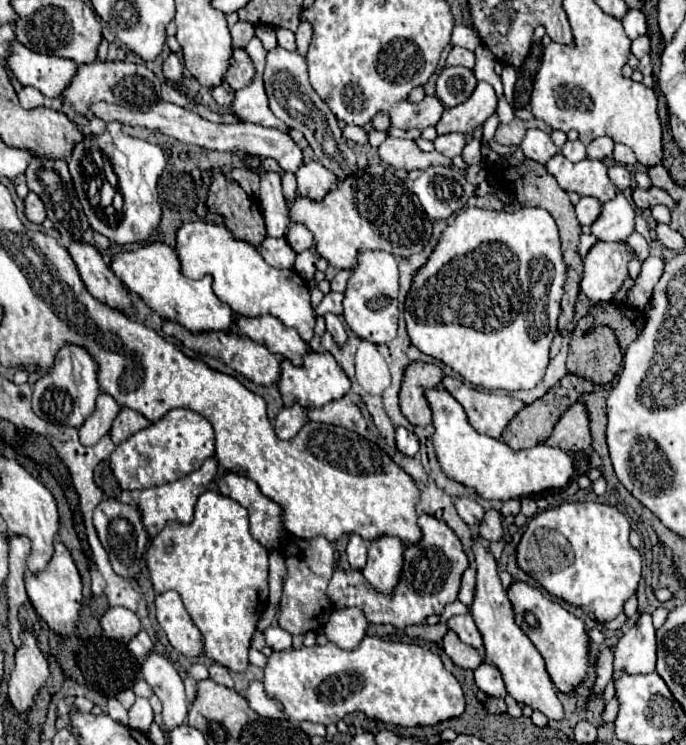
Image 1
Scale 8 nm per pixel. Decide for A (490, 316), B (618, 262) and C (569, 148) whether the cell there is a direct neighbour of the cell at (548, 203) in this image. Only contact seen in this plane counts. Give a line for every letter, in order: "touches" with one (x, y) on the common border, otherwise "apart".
A: touches (561, 254)
B: touches (581, 274)
C: apart

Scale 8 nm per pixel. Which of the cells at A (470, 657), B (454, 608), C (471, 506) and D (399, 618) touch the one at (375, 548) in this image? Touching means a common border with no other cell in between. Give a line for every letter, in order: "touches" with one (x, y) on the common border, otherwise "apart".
A: apart
B: apart
C: apart
D: touches (397, 581)

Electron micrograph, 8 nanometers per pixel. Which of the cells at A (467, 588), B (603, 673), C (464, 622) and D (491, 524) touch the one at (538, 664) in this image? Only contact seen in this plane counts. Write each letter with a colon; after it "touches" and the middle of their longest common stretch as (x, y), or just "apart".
A: touches (475, 587)
B: apart
C: touches (478, 630)
D: touches (481, 535)

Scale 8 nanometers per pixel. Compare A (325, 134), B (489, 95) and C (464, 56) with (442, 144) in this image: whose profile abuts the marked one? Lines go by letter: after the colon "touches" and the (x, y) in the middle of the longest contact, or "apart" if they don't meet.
A: apart
B: touches (460, 133)
C: apart

